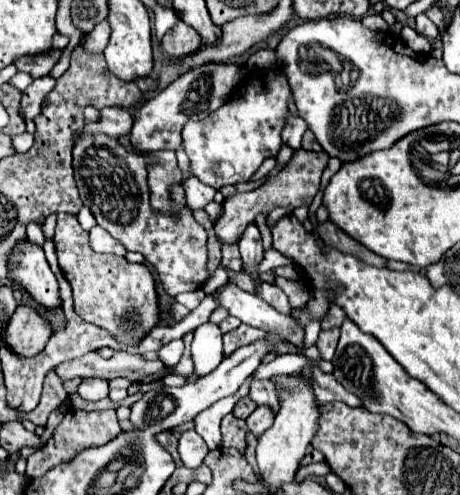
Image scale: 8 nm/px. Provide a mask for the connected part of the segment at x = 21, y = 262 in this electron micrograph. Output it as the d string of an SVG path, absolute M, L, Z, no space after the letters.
M23 241L17 245L15 253L11 255L9 277L17 281L41 307L57 309L61 305L59 283L49 269L45 253L31 241Z

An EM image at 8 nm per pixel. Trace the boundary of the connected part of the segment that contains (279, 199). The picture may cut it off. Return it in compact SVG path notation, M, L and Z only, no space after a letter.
M299 149L299 151L295 151L295 155L287 163L287 167L281 173L277 173L275 177L269 177L259 189L249 191L249 193L237 193L237 195L225 199L221 219L215 223L219 241L221 243L237 243L241 233L245 231L245 227L249 223L253 223L259 213L271 213L279 205L287 207L287 209L295 209L299 205L311 205L311 201L319 189L321 175L323 175L323 169L327 167L327 161L329 161L329 155L325 151L309 153L305 149Z

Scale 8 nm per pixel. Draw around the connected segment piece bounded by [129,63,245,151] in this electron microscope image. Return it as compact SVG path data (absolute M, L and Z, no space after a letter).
M205 63L203 67L189 69L181 77L177 77L167 89L161 89L151 101L145 101L135 113L135 125L131 127L131 145L139 151L161 151L171 149L177 151L183 147L181 131L183 125L191 119L203 119L215 109L219 109L225 101L229 101L231 93L235 93L237 83L245 75L245 69L235 65L221 65L221 63Z

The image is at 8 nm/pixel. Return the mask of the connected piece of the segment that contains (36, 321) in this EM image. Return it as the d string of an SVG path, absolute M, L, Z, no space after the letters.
M27 305L17 307L17 311L11 317L11 323L5 327L3 333L5 345L21 357L33 357L41 353L49 337L51 337L49 325L37 311L33 311Z

